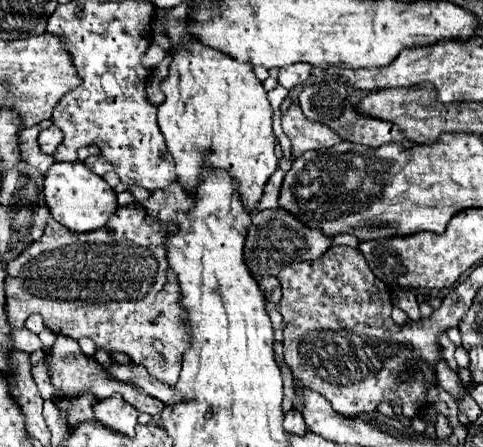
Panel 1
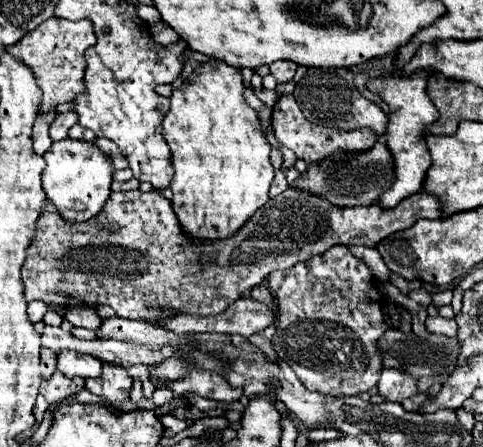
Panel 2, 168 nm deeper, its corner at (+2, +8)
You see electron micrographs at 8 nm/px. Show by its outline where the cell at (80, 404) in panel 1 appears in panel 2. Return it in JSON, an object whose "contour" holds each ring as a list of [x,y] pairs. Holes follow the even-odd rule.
{"contour":[[[54,372],[48,380],[42,378],[42,382],[40,382],[40,394],[48,400],[48,404],[62,402],[68,396],[78,394],[82,388],[84,388],[82,378],[66,378],[60,372]]]}

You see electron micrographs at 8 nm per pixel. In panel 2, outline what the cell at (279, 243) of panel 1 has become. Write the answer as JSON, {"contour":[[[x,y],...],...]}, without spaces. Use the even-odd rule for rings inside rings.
{"contour":[[[288,188],[280,196],[268,200],[248,222],[246,226],[230,240],[216,240],[216,242],[194,242],[186,238],[180,230],[176,214],[170,202],[160,196],[158,192],[112,192],[110,200],[106,202],[104,210],[88,222],[72,224],[64,220],[58,208],[48,202],[42,216],[38,218],[38,232],[34,240],[34,248],[30,248],[24,268],[22,280],[26,286],[26,300],[42,300],[50,308],[74,308],[74,306],[98,306],[108,304],[114,308],[116,316],[126,320],[160,320],[162,316],[174,314],[196,314],[196,316],[210,316],[224,312],[234,300],[248,294],[254,286],[268,278],[272,270],[286,270],[298,262],[306,262],[316,254],[326,252],[336,244],[352,246],[364,244],[368,248],[376,248],[376,244],[394,232],[406,230],[414,226],[416,220],[428,218],[436,220],[442,216],[442,202],[438,196],[428,192],[418,192],[394,210],[382,210],[378,204],[362,206],[362,208],[338,208],[328,200],[314,196],[310,192],[302,192],[298,188]]]}

